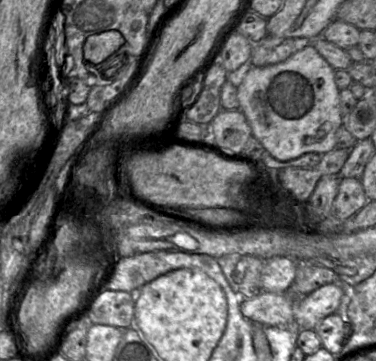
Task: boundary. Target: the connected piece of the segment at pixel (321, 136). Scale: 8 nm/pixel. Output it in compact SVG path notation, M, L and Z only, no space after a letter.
M312 44L302 46L287 60L277 64L256 67L249 62L246 71L236 77L239 109L245 115L252 135L273 158L286 162L307 153L323 155L335 149L336 132L345 121L341 112L340 90L335 83L335 70Z

